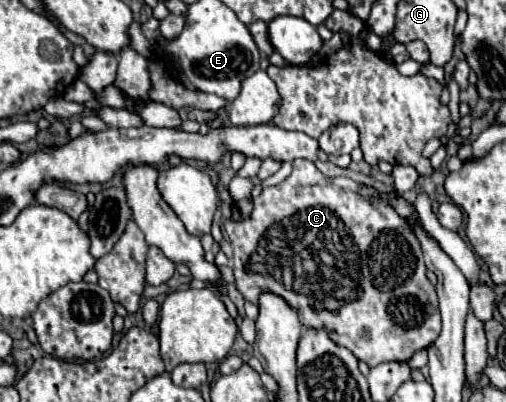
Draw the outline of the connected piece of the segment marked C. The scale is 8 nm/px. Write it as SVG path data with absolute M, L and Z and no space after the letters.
M298 159L298 161L294 161L294 169L292 169L290 177L286 177L276 187L262 189L262 193L258 197L254 197L254 211L252 211L250 219L240 221L240 223L226 221L224 229L226 229L226 233L232 241L232 249L234 249L236 287L244 295L244 299L250 299L252 303L256 303L260 291L272 291L272 293L284 297L290 303L290 307L294 307L298 311L300 323L304 323L306 327L324 327L338 345L350 349L356 355L356 359L366 361L368 367L376 367L382 361L408 361L416 351L430 347L438 339L438 335L440 335L438 295L436 295L436 287L426 277L424 251L422 251L418 237L414 235L410 225L404 223L404 219L400 219L400 215L396 215L396 211L392 211L392 207L388 207L388 203L380 203L380 199L376 199L376 195L372 195L372 191L368 191L366 187L360 187L356 181L348 177L326 179L314 167L312 161Z

